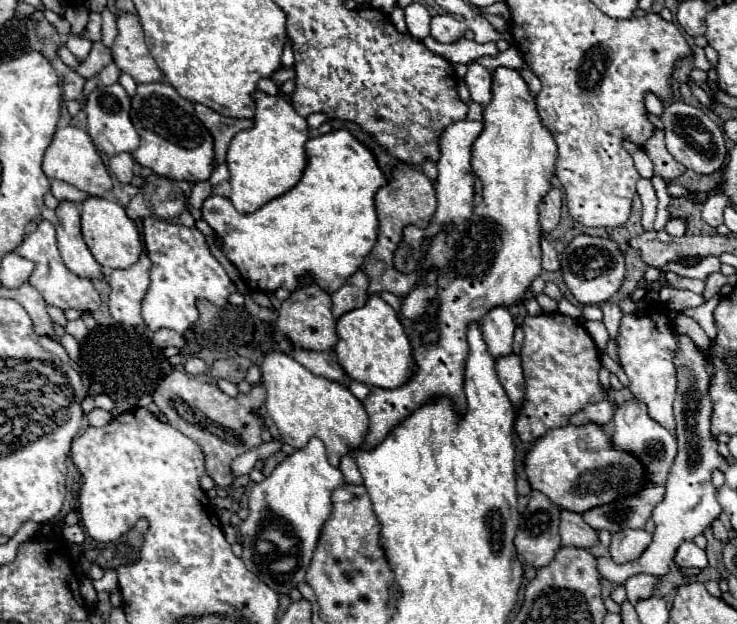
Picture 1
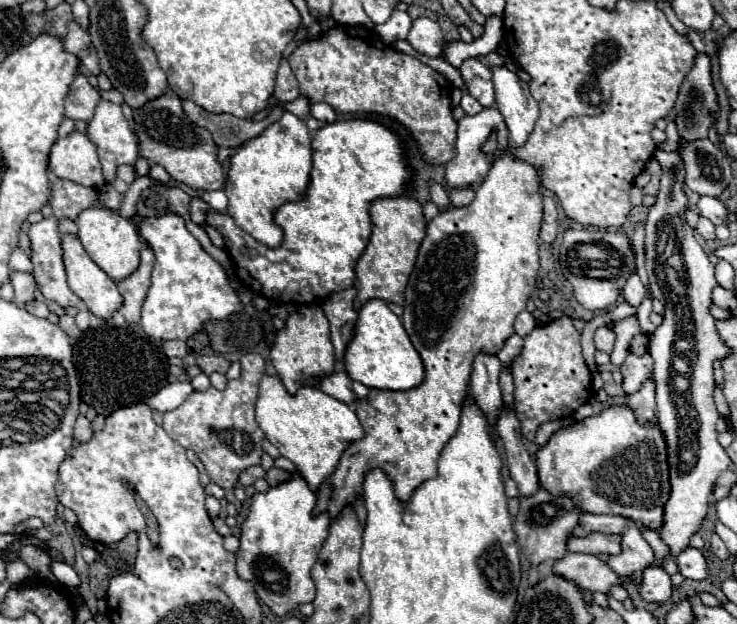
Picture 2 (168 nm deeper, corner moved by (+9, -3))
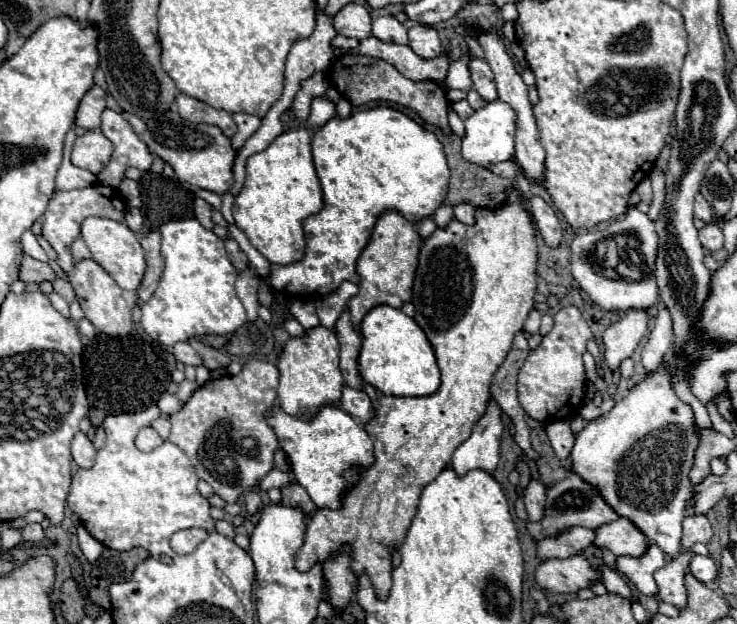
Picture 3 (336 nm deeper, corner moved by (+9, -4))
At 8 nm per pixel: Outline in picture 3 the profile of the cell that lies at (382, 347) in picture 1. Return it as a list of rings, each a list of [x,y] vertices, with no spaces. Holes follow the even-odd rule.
[[[390,305],[374,307],[362,321],[360,375],[384,395],[396,397],[426,397],[440,387],[440,369],[426,333],[412,317]]]

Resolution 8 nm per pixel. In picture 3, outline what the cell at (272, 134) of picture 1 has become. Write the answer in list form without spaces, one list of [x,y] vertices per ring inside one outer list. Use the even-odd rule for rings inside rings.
[[[290,129],[278,135],[266,151],[254,153],[246,163],[246,183],[234,203],[236,225],[270,263],[290,265],[304,257],[302,221],[324,207],[322,187],[310,153],[310,135]]]

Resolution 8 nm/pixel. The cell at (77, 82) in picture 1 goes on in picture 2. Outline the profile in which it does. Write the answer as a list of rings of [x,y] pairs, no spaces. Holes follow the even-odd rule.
[[[78,74],[66,96],[64,116],[72,118],[72,120],[90,120],[98,100],[100,100],[100,94],[88,84],[86,76]]]

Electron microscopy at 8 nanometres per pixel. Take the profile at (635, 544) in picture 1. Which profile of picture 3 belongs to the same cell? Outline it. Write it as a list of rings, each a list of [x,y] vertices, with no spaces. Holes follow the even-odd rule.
[[[650,543],[646,555],[642,557],[618,557],[618,571],[622,571],[636,587],[636,591],[642,595],[658,593],[654,573],[664,565],[666,565],[666,557],[660,551],[660,547],[656,547],[654,543]]]

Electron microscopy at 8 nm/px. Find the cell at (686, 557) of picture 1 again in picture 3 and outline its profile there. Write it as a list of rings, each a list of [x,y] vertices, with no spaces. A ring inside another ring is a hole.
[[[694,555],[694,557],[692,557],[692,563],[690,563],[690,573],[692,573],[698,581],[708,583],[708,581],[714,581],[714,579],[716,579],[718,567],[716,567],[716,563],[714,563],[712,557]]]

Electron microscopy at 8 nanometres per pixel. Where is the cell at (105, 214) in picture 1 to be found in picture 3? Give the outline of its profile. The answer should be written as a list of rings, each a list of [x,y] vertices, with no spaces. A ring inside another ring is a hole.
[[[88,217],[82,223],[82,239],[86,241],[92,259],[112,275],[112,279],[122,287],[122,289],[138,289],[146,271],[146,261],[144,261],[144,249],[138,243],[138,235],[130,231],[124,223],[112,221],[112,219],[102,219],[102,217]]]

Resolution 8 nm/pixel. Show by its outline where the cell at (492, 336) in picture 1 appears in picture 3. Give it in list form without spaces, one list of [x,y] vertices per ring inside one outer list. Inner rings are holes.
[[[496,401],[488,403],[484,417],[474,425],[472,435],[454,451],[450,467],[458,477],[464,477],[472,469],[482,469],[492,473],[498,465],[502,419]]]

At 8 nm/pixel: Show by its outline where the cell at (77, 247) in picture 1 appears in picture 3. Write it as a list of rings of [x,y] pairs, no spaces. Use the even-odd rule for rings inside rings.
[[[84,259],[74,265],[74,273],[70,275],[70,283],[76,291],[80,307],[84,315],[92,321],[92,325],[110,337],[126,337],[132,333],[132,313],[128,303],[124,301],[124,291],[116,285],[116,281],[92,259]]]

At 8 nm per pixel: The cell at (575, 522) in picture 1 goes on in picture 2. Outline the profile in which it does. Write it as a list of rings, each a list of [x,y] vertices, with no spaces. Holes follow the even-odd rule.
[[[592,532],[588,536],[568,536],[568,552],[582,552],[582,554],[618,554],[620,552],[620,536]]]

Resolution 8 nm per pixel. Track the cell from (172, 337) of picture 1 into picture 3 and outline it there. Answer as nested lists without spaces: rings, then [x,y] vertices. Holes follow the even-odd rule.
[[[176,343],[174,357],[176,357],[176,361],[182,361],[184,365],[192,365],[192,363],[196,363],[196,367],[202,365],[202,357],[190,347],[190,343]]]

